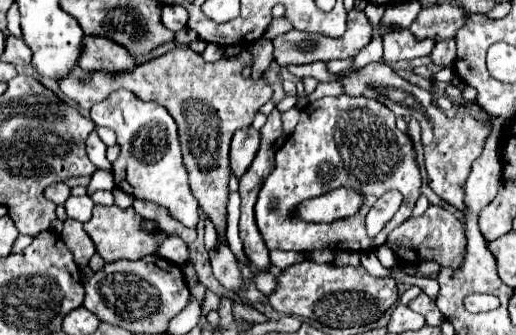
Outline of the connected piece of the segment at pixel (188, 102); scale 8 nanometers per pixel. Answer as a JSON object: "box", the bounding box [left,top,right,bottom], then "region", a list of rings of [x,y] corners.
{"box":[59,48,271,236],"region":[[[175,48],[147,64],[135,66],[129,74],[87,74],[79,66],[59,82],[61,92],[89,110],[93,104],[107,98],[109,92],[117,88],[127,88],[145,102],[161,102],[167,106],[169,114],[179,126],[183,162],[189,172],[189,186],[199,200],[201,210],[213,220],[217,234],[225,236],[227,220],[227,182],[229,182],[229,142],[235,130],[245,128],[253,122],[257,110],[271,98],[271,86],[259,80],[241,78],[241,68],[251,64],[251,54],[245,54],[237,60],[221,58],[217,62],[205,62],[201,54],[191,48]]]}

